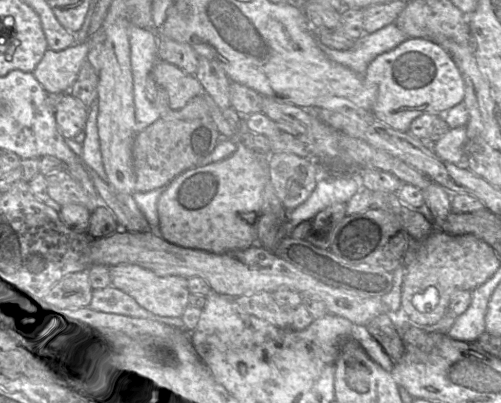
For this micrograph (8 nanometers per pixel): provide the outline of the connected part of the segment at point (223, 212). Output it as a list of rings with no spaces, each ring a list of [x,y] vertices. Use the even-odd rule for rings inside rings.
[[[240,142],[230,157],[188,169],[177,176],[159,197],[156,232],[176,246],[214,254],[245,250],[258,245],[256,224],[247,223],[241,214],[259,215],[262,211],[265,187],[270,181],[268,157],[269,153],[260,155]]]

